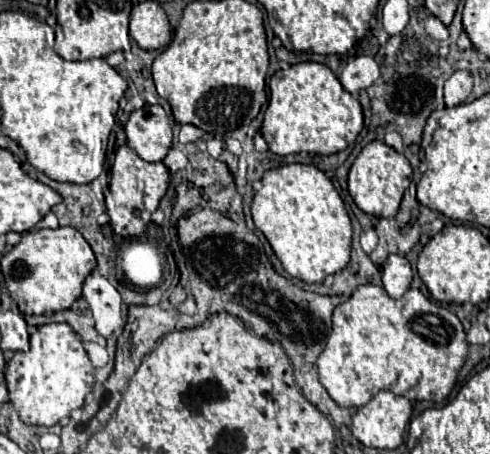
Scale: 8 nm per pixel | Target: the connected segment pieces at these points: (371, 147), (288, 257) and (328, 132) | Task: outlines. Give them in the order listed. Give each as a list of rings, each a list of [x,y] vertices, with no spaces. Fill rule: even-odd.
[[[372,141],[360,151],[354,165],[350,167],[348,191],[356,207],[362,209],[364,213],[374,217],[394,217],[400,207],[404,189],[410,185],[410,177],[412,177],[412,167],[404,155],[388,147],[384,141]]]
[[[290,163],[278,169],[268,169],[262,175],[262,187],[254,193],[252,201],[252,219],[256,229],[264,233],[272,245],[276,257],[280,259],[286,273],[304,283],[322,283],[326,275],[342,271],[350,261],[350,241],[352,241],[352,223],[344,209],[340,195],[336,193],[332,181],[314,165]]]
[[[298,63],[292,65],[286,71],[276,71],[270,79],[270,101],[268,109],[262,121],[262,135],[270,147],[272,153],[276,155],[290,155],[290,153],[318,153],[318,155],[332,155],[344,151],[360,133],[362,129],[362,107],[354,95],[350,95],[338,77],[330,71],[330,67],[322,63]]]

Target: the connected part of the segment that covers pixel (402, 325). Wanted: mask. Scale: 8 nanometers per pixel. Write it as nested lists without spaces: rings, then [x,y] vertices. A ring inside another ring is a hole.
[[[358,285],[348,301],[340,303],[332,315],[332,335],[316,365],[320,383],[328,395],[342,407],[362,407],[378,391],[388,389],[414,401],[444,401],[454,389],[460,367],[468,355],[468,341],[460,319],[442,307],[438,301],[428,299],[420,289],[408,289],[400,299],[392,299],[384,287]]]

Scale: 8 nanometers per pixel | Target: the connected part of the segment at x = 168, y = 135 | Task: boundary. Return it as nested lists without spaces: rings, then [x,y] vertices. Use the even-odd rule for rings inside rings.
[[[144,105],[142,109],[132,111],[124,131],[128,147],[134,149],[144,161],[164,161],[172,145],[172,125],[160,105]]]

